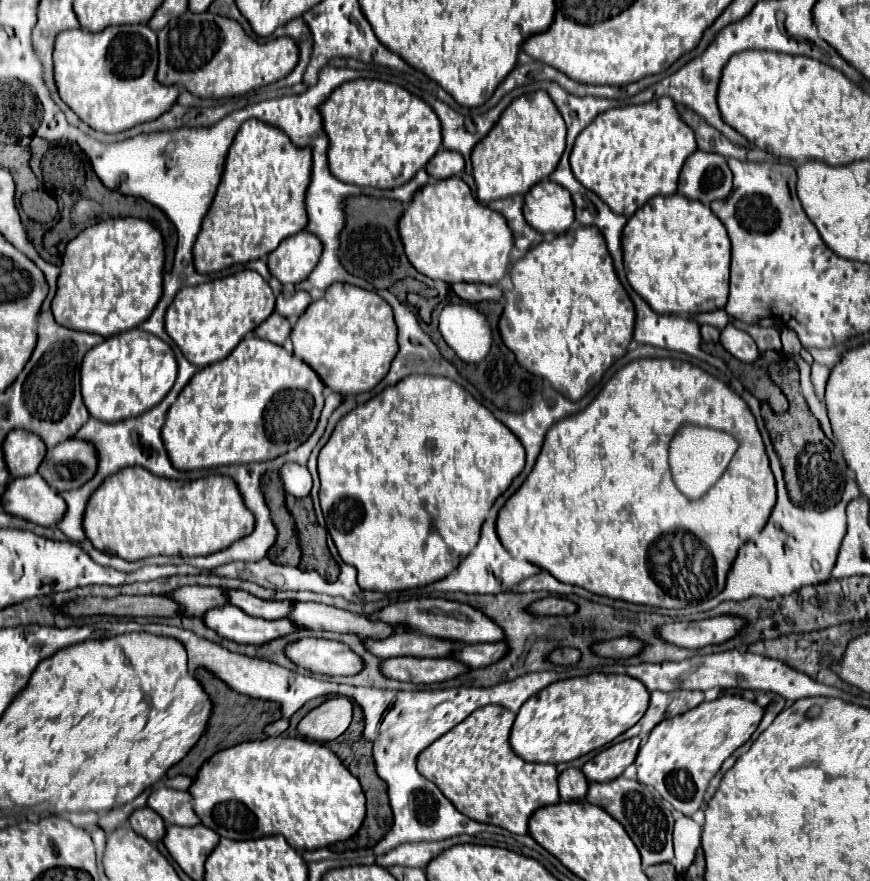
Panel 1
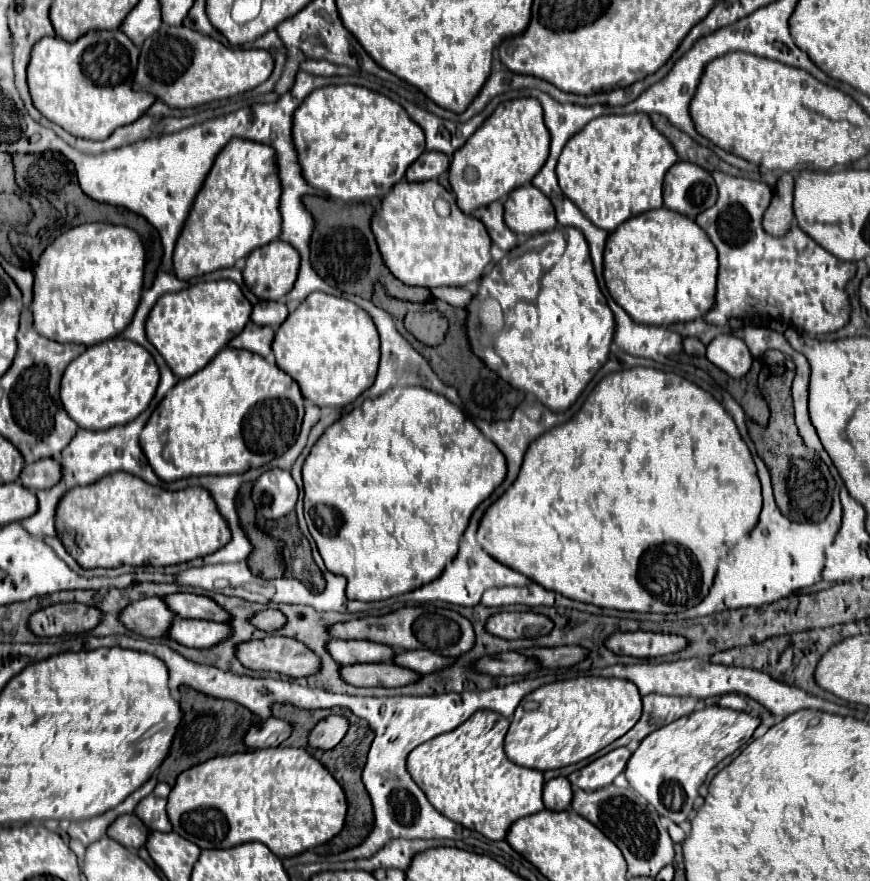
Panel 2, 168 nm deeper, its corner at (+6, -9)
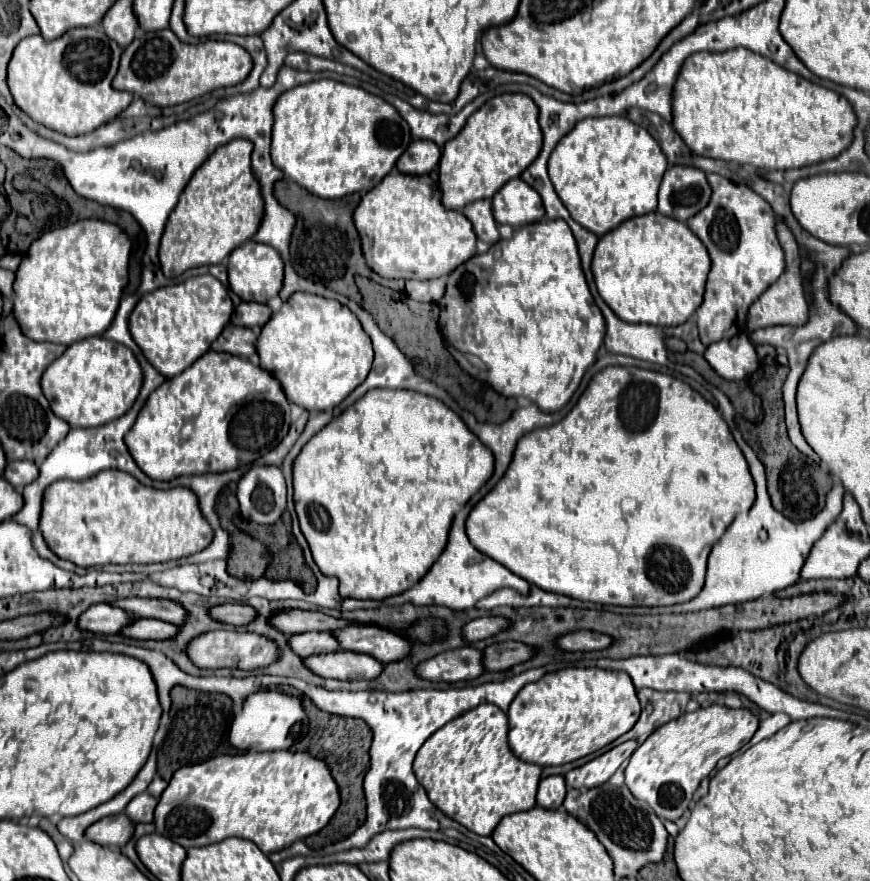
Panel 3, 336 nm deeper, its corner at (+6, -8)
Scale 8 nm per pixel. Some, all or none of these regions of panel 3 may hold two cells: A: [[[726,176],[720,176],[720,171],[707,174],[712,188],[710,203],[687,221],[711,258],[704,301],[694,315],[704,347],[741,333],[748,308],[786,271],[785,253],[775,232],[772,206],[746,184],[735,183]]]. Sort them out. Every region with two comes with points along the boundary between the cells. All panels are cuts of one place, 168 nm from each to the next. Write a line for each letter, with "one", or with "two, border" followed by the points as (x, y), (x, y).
A: one

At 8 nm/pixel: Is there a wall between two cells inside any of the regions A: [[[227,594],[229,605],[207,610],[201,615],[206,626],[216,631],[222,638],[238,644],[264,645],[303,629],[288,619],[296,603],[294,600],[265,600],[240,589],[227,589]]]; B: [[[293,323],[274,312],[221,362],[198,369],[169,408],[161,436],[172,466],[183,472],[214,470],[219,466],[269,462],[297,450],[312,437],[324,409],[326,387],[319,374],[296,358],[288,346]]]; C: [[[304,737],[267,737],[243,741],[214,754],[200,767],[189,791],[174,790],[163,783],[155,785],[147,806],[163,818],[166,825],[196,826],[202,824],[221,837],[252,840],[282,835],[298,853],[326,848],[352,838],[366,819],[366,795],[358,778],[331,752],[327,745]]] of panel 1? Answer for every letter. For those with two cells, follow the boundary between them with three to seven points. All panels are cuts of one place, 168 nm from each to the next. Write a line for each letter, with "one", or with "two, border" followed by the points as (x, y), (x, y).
A: two, border (229, 605), (236, 605), (244, 612), (256, 617), (287, 619)
B: two, border (253, 335), (278, 343), (281, 346)
C: two, border (189, 791), (193, 809), (201, 823)

